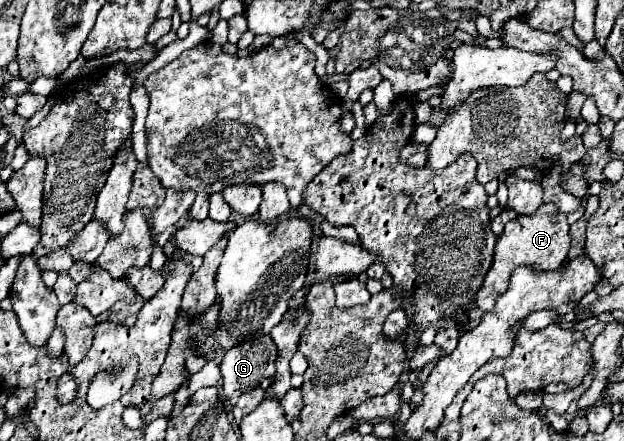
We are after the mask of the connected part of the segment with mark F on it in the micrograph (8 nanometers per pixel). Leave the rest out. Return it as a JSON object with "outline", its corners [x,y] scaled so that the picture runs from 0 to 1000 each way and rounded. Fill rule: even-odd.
{"outline":[[[870,460],[854,488],[835,488],[825,501],[816,501],[809,510],[803,537],[796,542],[790,601],[780,615],[771,655],[742,696],[742,710],[748,719],[748,746],[761,741],[768,732],[768,719],[774,710],[780,710],[780,701],[790,701],[793,678],[800,673],[800,664],[809,664],[809,655],[816,646],[816,628],[829,605],[835,605],[835,601],[857,605],[857,615],[867,615],[867,619],[889,615],[909,583],[912,551],[915,551],[915,537],[912,537],[909,488],[899,488],[883,460]]]}

